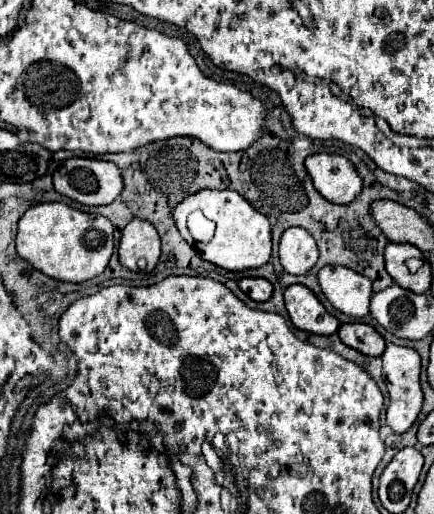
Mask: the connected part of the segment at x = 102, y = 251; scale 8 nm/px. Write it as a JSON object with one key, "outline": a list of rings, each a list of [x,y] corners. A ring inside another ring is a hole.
{"outline":[[[39,203],[19,219],[17,251],[53,279],[83,283],[105,271],[113,253],[113,225],[103,215],[83,213],[67,203]]]}

